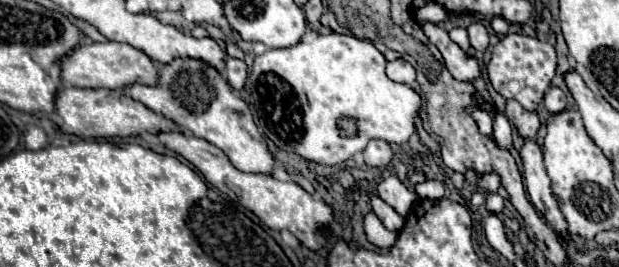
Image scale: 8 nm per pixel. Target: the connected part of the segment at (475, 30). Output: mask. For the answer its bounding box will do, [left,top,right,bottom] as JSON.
[467,23,487,51]

